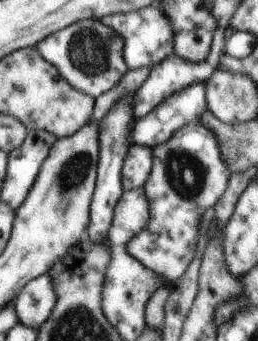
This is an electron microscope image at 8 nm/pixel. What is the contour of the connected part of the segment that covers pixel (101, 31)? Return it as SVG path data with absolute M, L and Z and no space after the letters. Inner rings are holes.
M86 19L52 33L41 40L36 48L43 59L49 62L72 88L94 100L115 87L129 71L123 59L123 38L97 19Z

